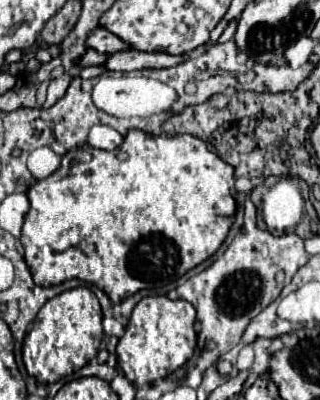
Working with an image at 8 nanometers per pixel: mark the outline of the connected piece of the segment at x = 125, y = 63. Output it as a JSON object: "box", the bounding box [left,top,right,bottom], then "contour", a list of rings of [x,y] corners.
{"box":[104,51,188,71],"contour":[[[118,51],[108,55],[104,69],[106,71],[140,71],[140,69],[162,69],[162,67],[172,67],[176,63],[186,61],[188,55],[168,55],[168,53],[142,53],[142,51]]]}

